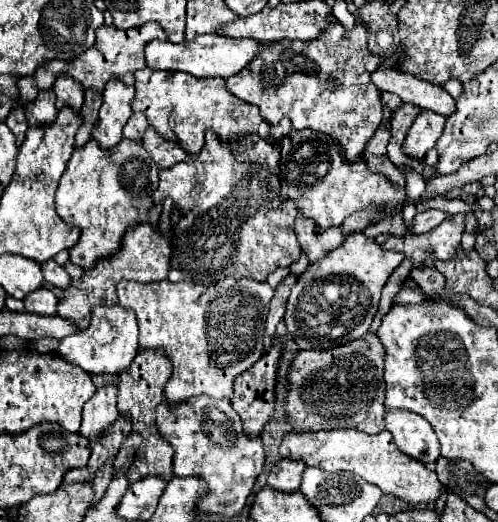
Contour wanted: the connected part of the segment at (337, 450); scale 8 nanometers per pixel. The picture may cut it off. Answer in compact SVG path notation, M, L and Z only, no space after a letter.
M351 428L339 430L319 430L319 432L305 432L305 434L287 434L281 442L281 456L289 460L303 460L307 466L317 466L327 472L353 472L361 476L365 482L377 484L385 494L397 496L405 502L435 502L441 496L443 484L439 482L437 474L427 470L425 464L419 460L411 460L403 456L395 442L391 440L391 432L383 430L381 434L363 434Z

